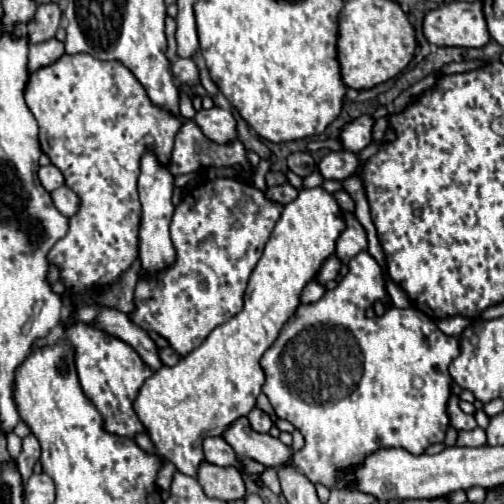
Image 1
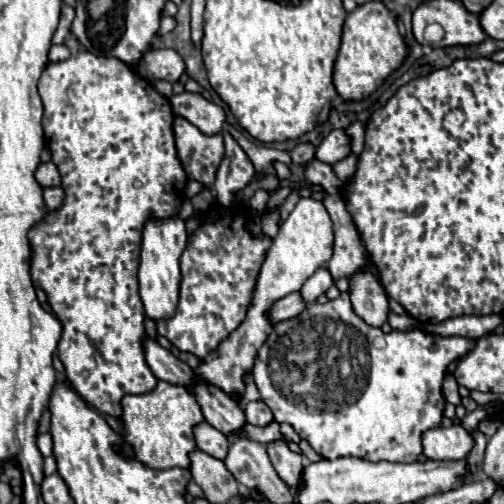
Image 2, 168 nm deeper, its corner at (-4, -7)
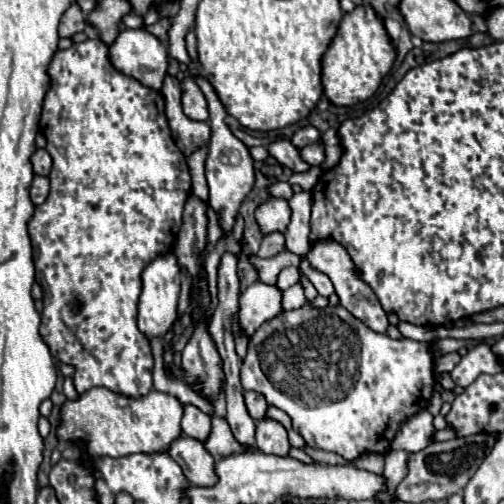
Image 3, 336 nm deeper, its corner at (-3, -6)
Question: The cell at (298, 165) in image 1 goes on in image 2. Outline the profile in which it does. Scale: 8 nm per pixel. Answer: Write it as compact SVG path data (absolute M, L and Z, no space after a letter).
M302 142L292 150L292 162L298 166L310 162L312 158L314 158L314 144L310 144L310 142Z

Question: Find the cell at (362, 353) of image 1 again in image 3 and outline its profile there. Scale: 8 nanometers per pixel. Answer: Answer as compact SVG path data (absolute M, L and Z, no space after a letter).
M305 305L297 311L277 315L255 331L241 365L241 385L245 391L261 393L269 405L285 411L293 421L293 429L309 447L355 461L365 453L385 455L391 449L391 443L385 439L387 431L395 427L397 435L405 419L429 407L435 387L433 357L431 343L391 339L385 333L377 333L355 319L343 305L327 305L325 309Z

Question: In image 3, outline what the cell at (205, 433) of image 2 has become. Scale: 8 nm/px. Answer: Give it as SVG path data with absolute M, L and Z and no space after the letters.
M185 405L185 415L181 421L181 429L187 437L193 437L201 443L205 443L209 439L211 433L211 417L201 413L197 407Z

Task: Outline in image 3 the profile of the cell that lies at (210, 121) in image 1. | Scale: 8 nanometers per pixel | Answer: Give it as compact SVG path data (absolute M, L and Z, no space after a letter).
M185 77L185 81L181 83L183 89L183 111L189 119L193 121L207 121L209 119L209 107L207 107L207 99L201 93L201 89L197 87L197 83L191 77Z

